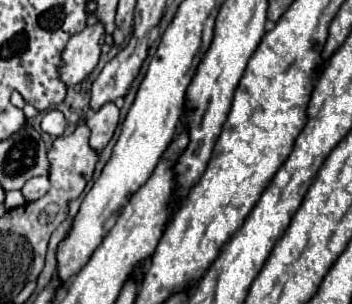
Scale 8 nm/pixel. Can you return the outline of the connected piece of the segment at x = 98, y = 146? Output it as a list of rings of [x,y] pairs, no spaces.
[[[105,103],[99,111],[87,117],[87,127],[91,129],[91,147],[99,153],[113,137],[119,123],[119,107],[115,103]]]

